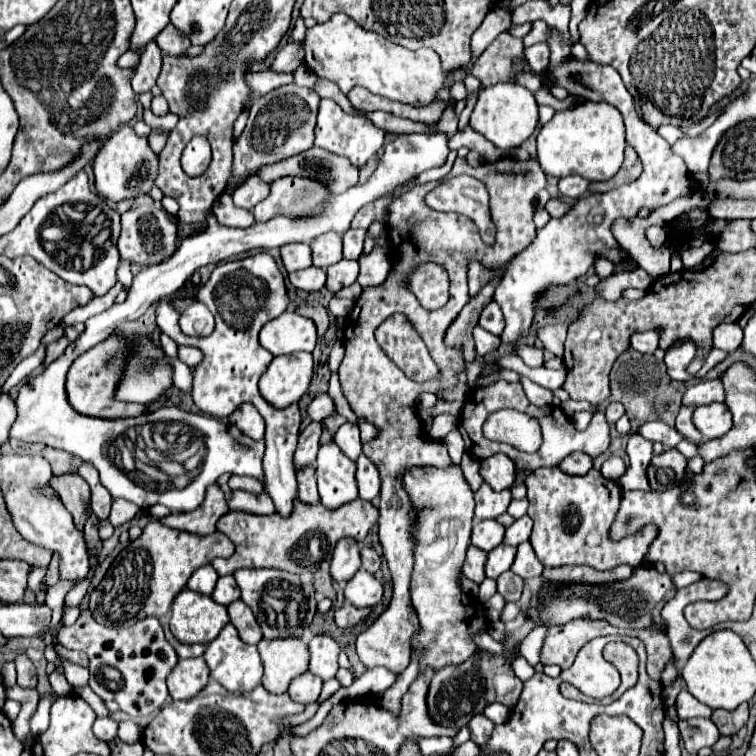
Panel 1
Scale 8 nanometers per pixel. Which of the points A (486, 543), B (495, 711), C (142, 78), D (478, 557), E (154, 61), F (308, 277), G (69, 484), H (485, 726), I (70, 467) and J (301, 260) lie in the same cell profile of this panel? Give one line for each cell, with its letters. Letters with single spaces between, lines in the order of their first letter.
A
B
C E
D
F
G
H
I
J

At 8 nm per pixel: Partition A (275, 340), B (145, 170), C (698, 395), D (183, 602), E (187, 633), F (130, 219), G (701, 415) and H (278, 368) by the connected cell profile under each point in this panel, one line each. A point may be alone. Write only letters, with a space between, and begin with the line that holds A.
A
B
C
D E
F
G
H

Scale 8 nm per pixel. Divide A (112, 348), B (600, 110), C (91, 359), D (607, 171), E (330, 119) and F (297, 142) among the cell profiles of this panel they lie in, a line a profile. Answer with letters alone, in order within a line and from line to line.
A C
B D
E
F

